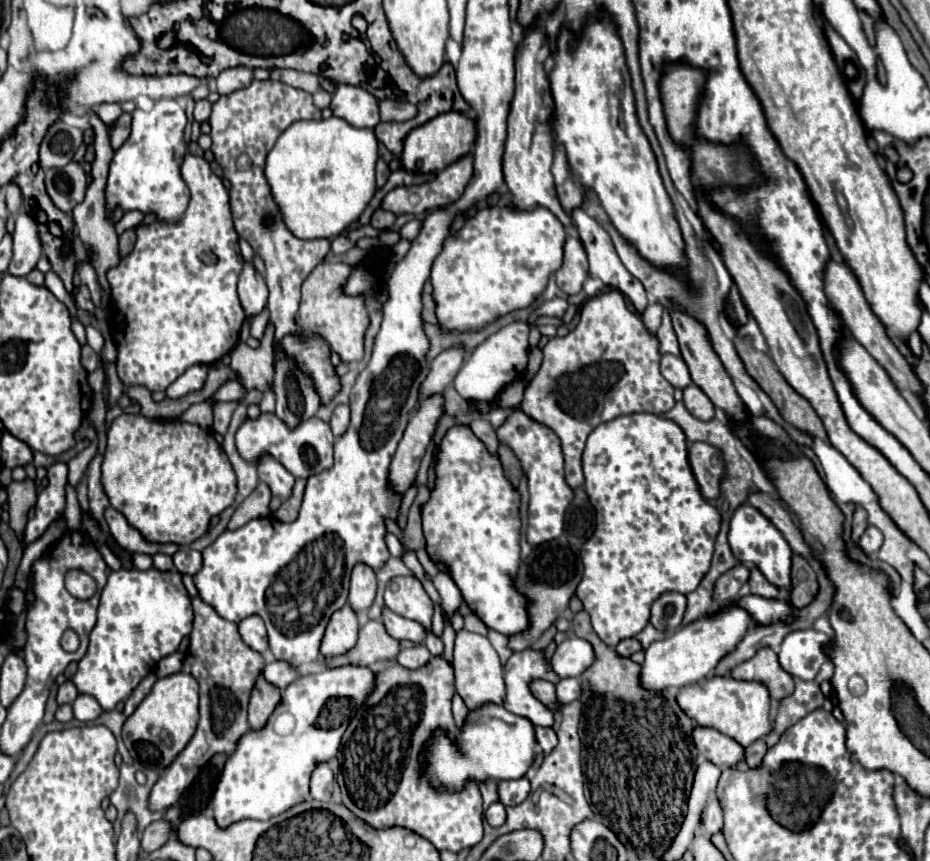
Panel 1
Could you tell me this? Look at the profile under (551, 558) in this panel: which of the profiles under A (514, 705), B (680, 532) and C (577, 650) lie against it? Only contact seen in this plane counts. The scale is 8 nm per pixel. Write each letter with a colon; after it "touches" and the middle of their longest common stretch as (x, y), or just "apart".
A: touches (521, 650)
B: touches (582, 570)
C: apart

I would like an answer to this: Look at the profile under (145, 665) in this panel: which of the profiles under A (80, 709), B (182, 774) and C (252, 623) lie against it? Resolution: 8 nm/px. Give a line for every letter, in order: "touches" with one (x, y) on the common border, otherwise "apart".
A: touches (95, 699)
B: touches (193, 616)
C: apart

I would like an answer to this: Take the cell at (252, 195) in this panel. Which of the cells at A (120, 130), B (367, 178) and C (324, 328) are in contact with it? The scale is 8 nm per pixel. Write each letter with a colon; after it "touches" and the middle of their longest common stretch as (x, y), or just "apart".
A: apart
B: touches (271, 191)
C: touches (300, 293)

